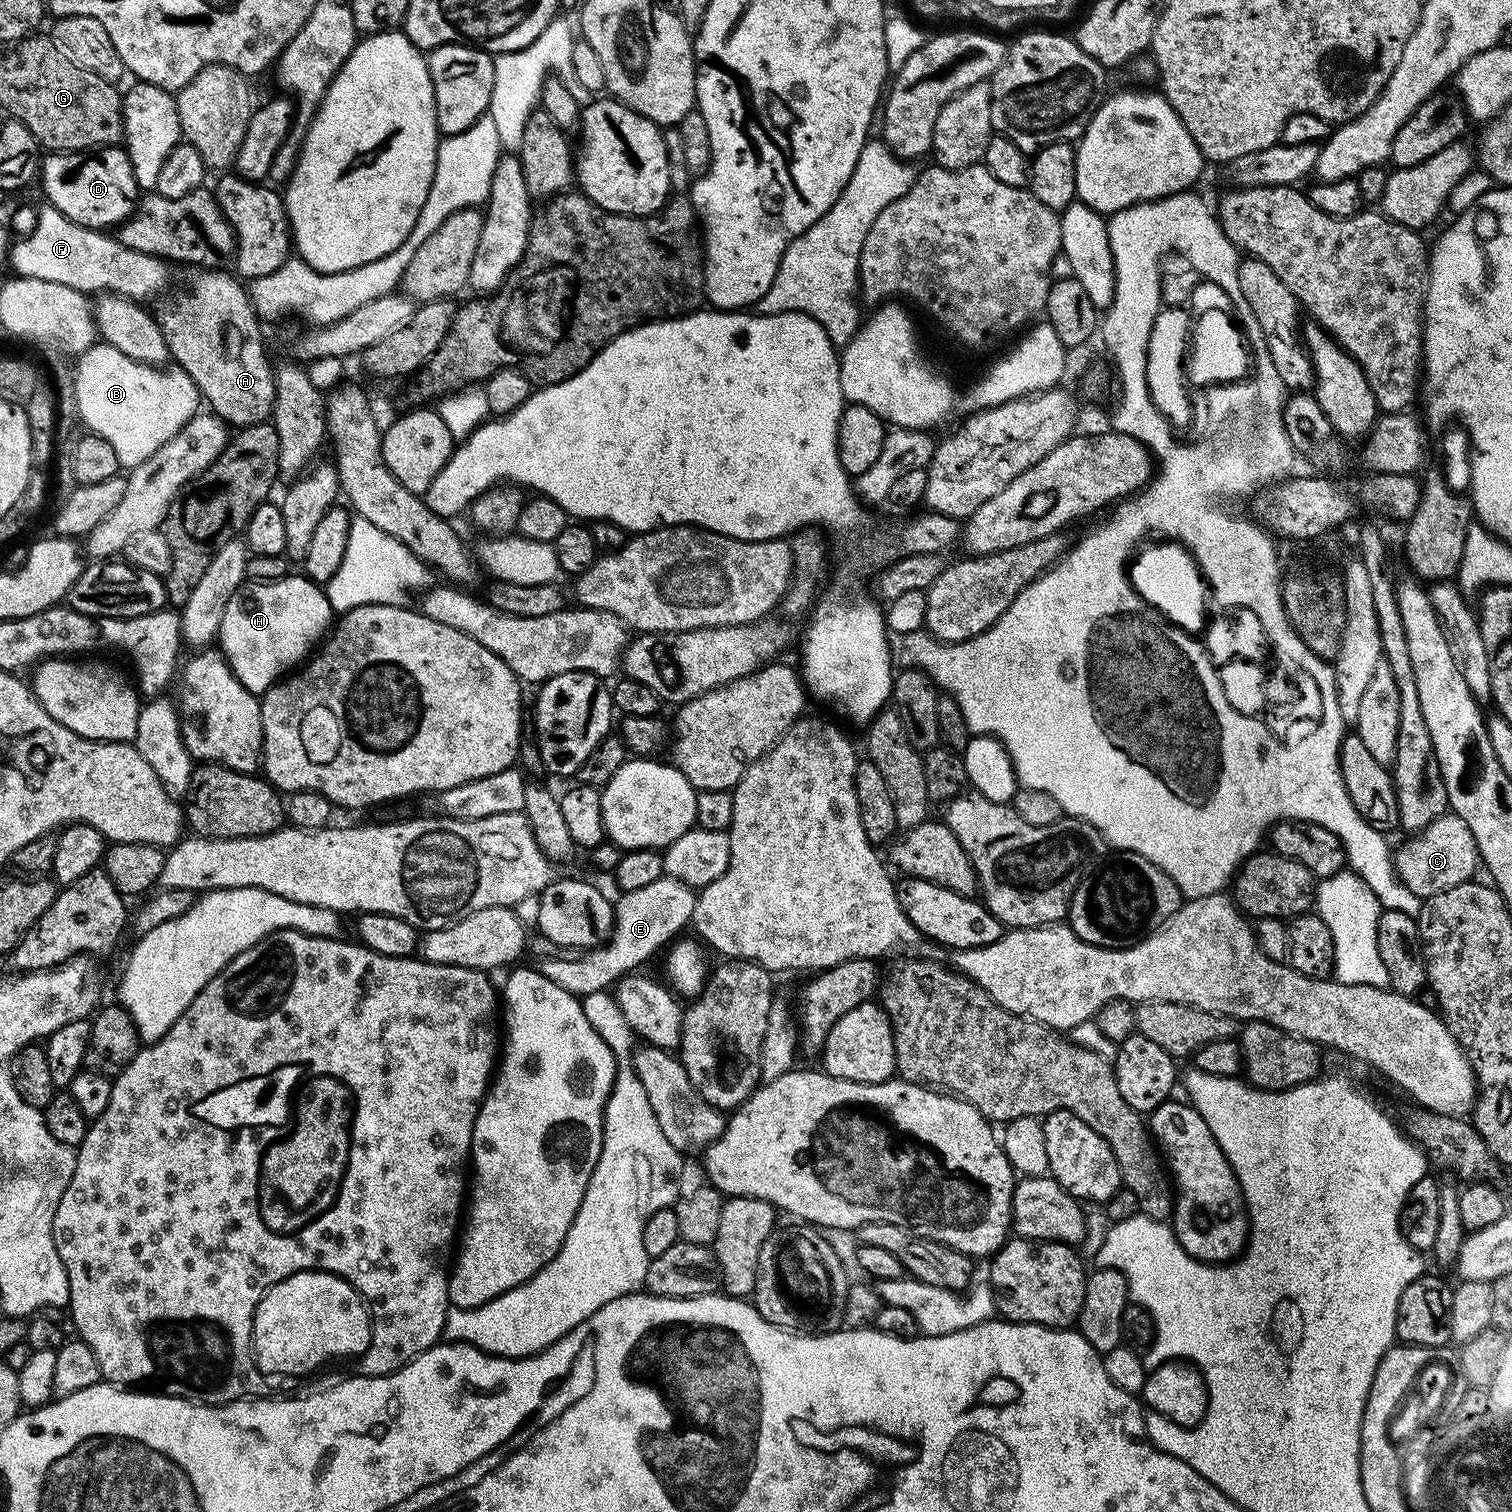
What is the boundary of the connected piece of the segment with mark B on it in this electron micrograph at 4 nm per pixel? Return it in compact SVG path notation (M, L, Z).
M97 342L88 351L79 353L75 368L79 419L88 427L85 429L89 433L106 438L106 442L114 446L114 454L118 454L121 465L128 470L146 462L146 458L153 456L165 442L177 436L189 418L197 415L199 404L202 404L196 384L181 368L173 367L172 372L162 372L166 370L140 363L105 342Z

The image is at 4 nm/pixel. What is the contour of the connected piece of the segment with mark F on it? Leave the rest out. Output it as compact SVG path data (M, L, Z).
M51 206L41 210L32 236L19 240L10 248L10 268L16 276L58 282L85 294L112 293L139 302L147 302L168 284L169 265L165 261L122 246L119 238L107 231L78 226Z

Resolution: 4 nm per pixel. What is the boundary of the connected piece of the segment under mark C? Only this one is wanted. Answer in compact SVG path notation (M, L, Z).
M1451 810L1434 818L1430 826L1422 831L1409 835L1408 841L1394 852L1394 863L1399 880L1404 883L1410 894L1420 897L1421 901L1429 900L1434 894L1442 894L1442 890L1450 890L1450 886L1467 884L1473 879L1476 867L1481 867L1480 851L1474 842L1474 834L1470 834L1470 826L1462 822Z

